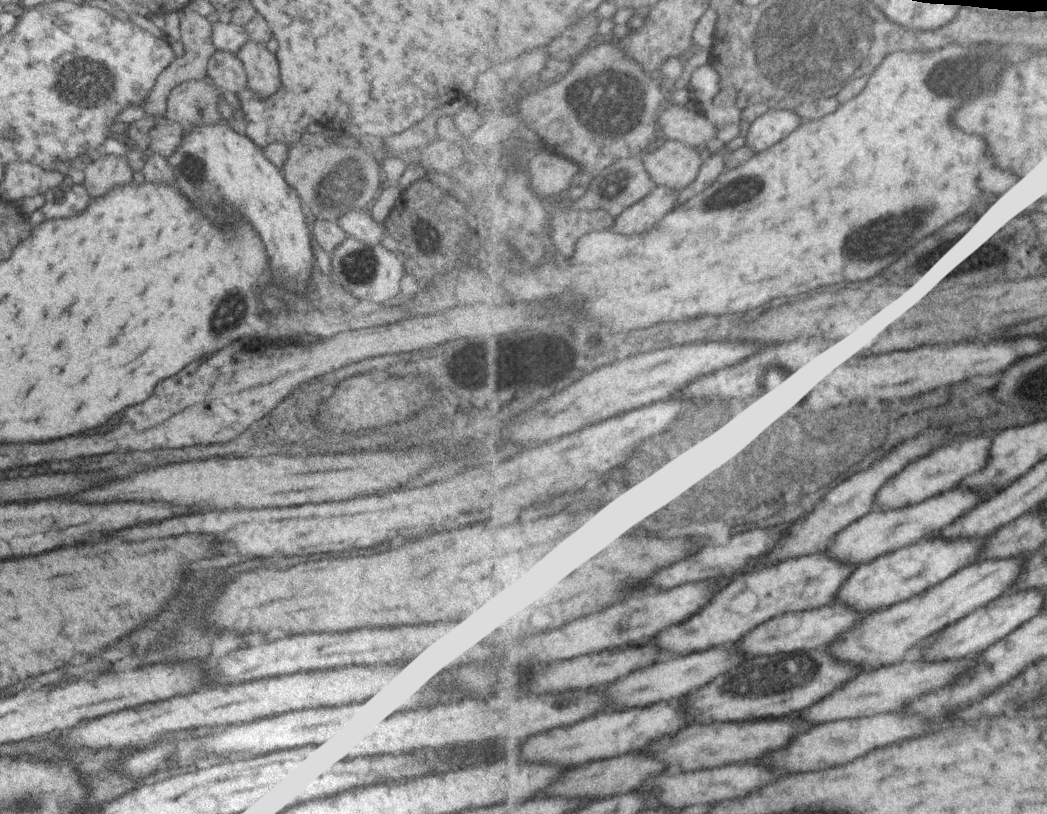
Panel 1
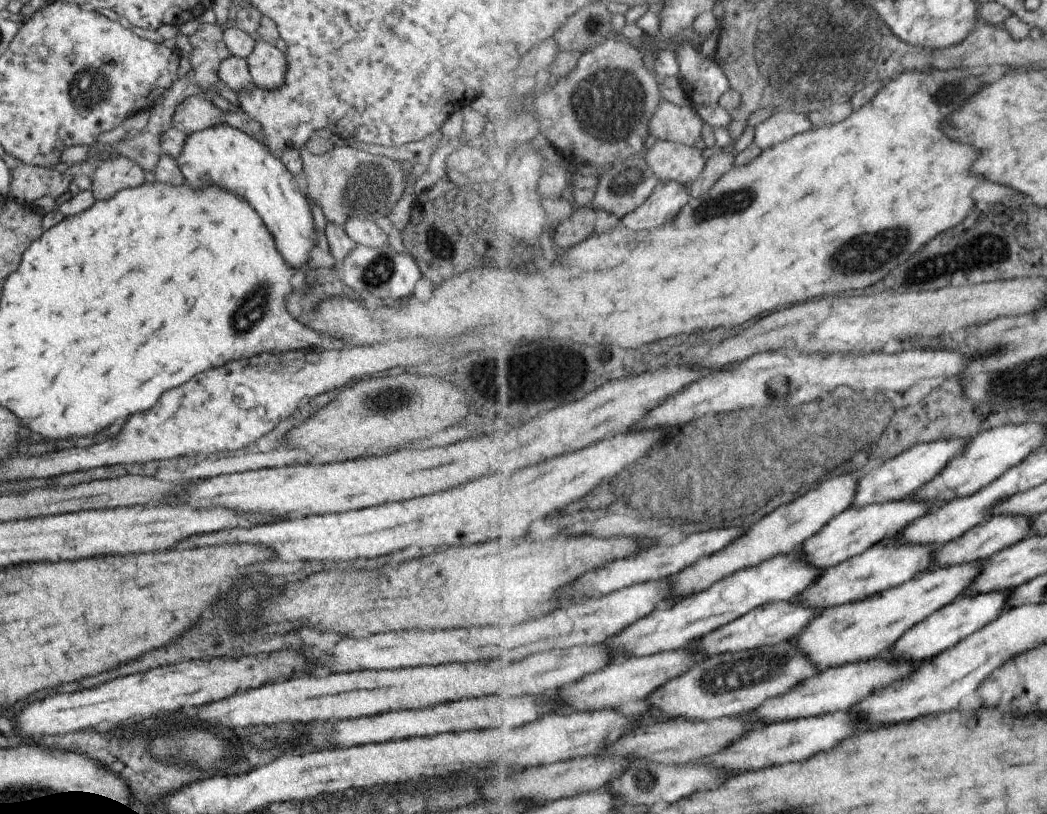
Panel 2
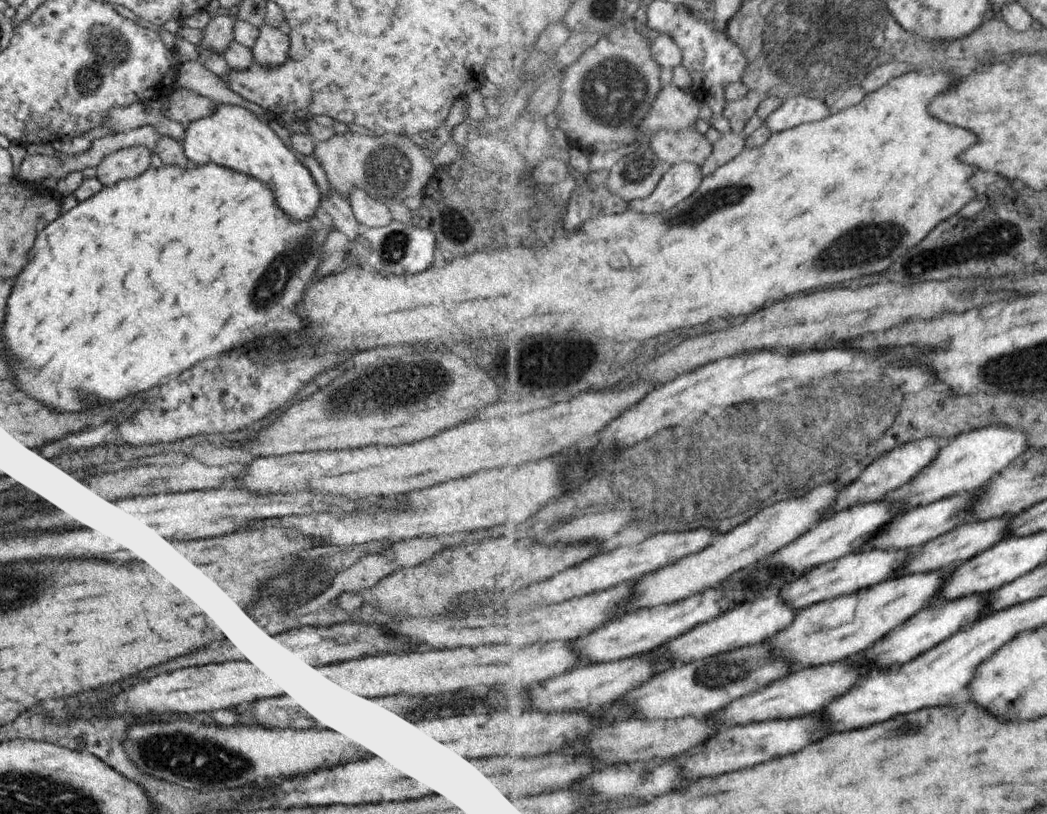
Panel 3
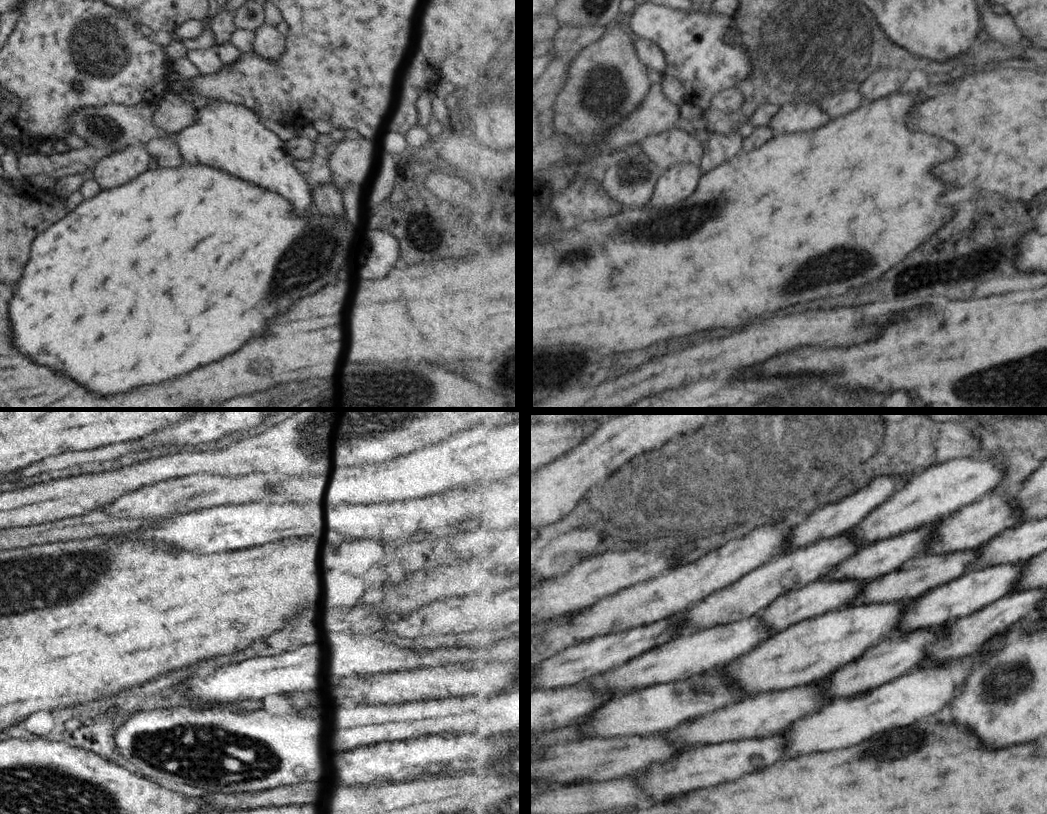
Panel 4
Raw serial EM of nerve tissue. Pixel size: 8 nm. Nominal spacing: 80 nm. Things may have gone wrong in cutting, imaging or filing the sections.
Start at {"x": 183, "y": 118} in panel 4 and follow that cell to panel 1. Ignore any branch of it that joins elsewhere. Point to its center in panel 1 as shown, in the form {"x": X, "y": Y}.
{"x": 196, "y": 104}

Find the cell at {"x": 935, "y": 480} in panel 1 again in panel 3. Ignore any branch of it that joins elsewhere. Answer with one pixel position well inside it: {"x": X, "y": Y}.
{"x": 903, "y": 465}

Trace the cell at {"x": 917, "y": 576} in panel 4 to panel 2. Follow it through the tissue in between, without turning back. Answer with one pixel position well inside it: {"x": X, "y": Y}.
{"x": 998, "y": 533}

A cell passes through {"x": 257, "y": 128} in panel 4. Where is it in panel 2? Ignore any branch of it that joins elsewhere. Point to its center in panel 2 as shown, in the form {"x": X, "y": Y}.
{"x": 222, "y": 155}

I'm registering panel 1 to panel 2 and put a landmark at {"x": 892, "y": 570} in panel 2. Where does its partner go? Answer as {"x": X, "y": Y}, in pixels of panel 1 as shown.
{"x": 901, "y": 581}

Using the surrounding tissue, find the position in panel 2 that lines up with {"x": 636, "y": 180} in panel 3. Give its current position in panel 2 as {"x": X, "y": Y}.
{"x": 629, "y": 189}

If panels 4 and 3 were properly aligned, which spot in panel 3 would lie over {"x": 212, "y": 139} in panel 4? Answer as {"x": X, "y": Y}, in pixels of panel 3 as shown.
{"x": 215, "y": 130}

